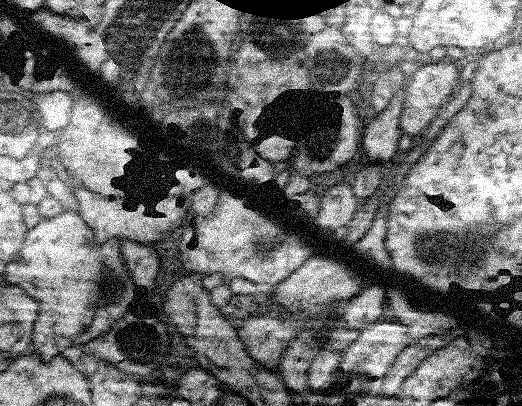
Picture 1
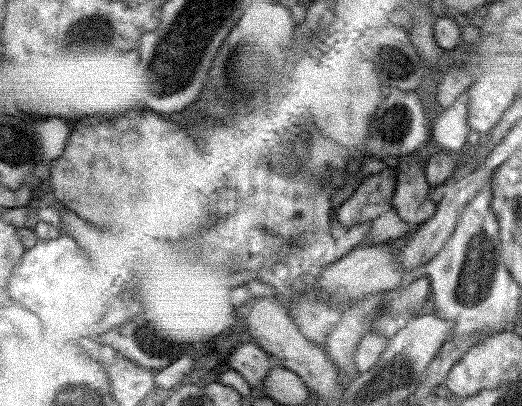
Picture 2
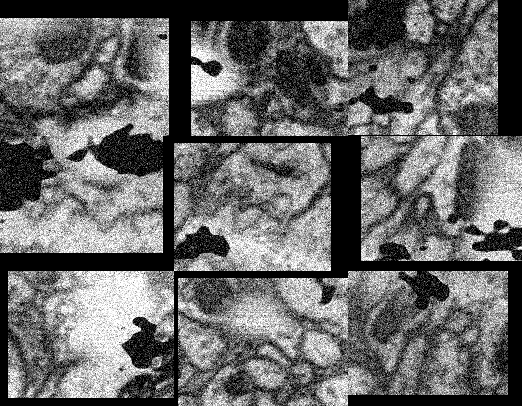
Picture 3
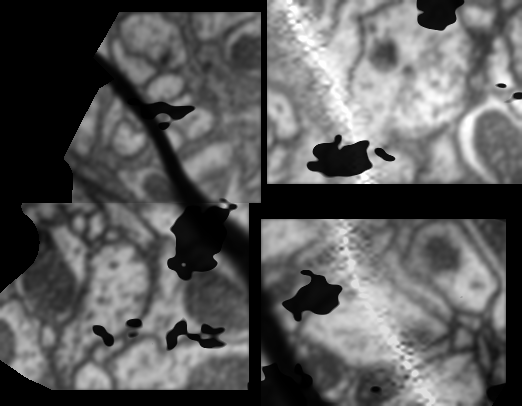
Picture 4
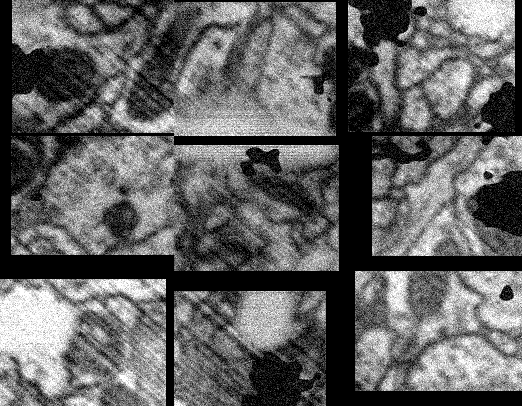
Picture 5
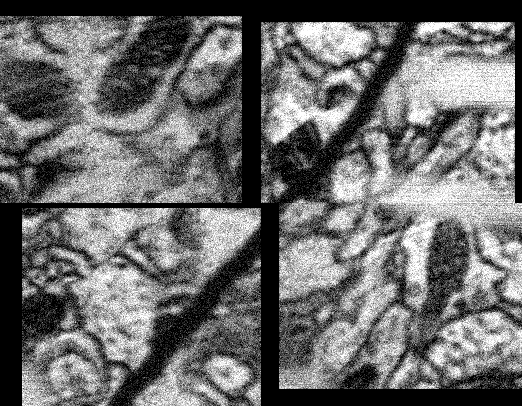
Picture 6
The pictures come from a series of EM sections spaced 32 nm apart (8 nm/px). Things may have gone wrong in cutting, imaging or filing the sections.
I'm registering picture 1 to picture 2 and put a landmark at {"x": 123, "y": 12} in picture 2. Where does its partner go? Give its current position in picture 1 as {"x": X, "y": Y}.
{"x": 88, "y": 36}

